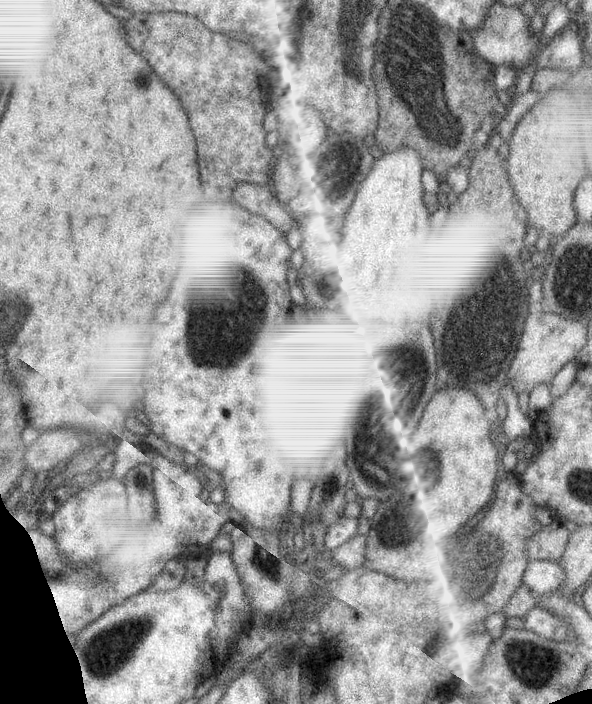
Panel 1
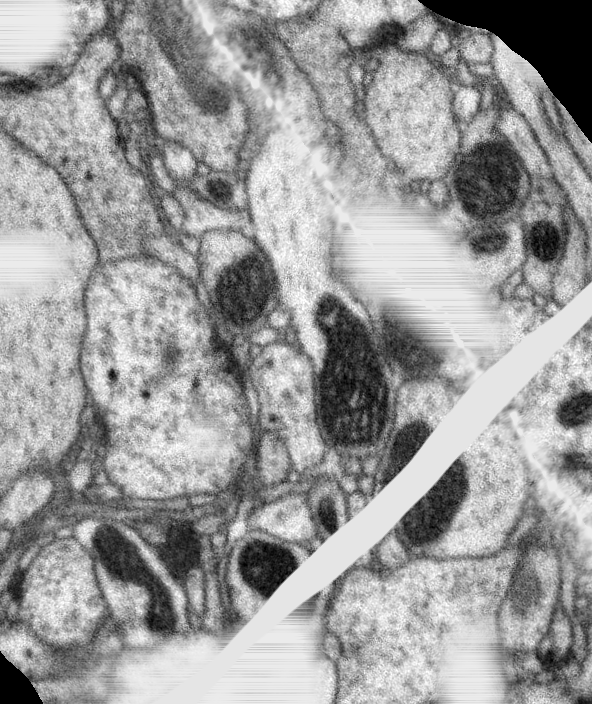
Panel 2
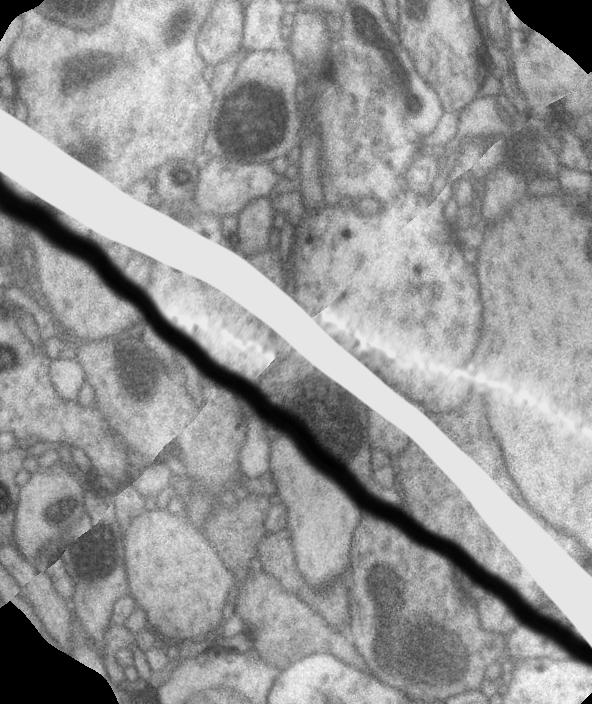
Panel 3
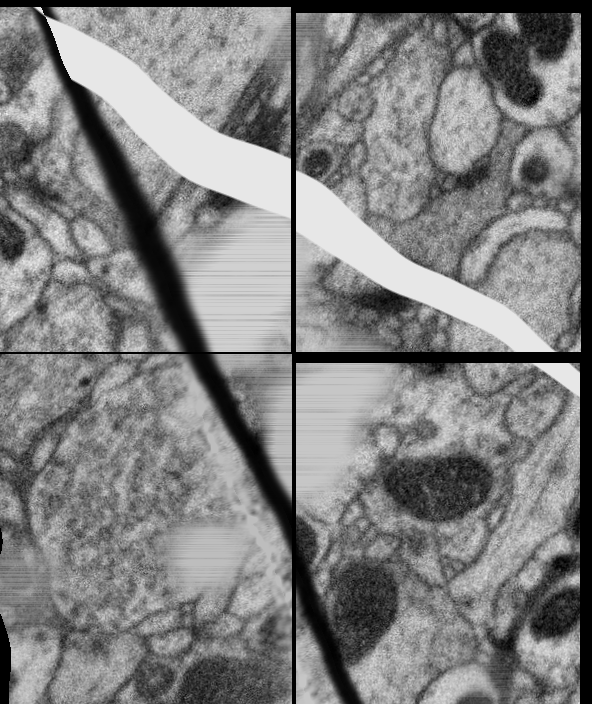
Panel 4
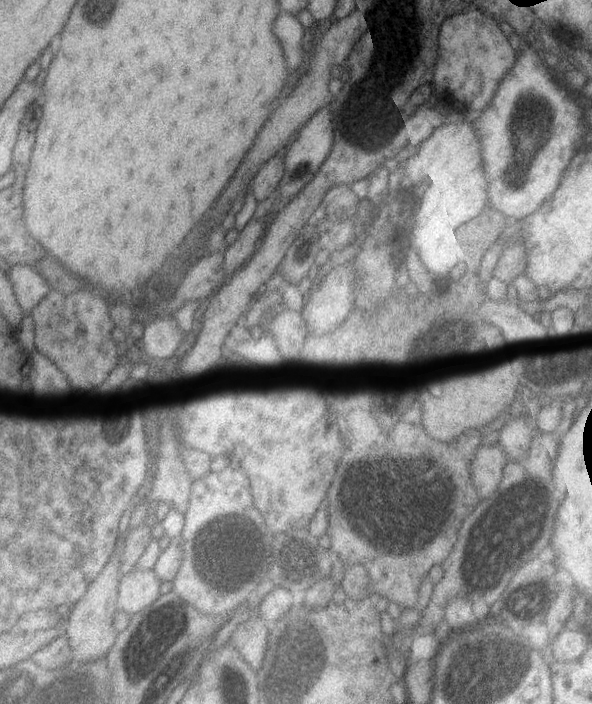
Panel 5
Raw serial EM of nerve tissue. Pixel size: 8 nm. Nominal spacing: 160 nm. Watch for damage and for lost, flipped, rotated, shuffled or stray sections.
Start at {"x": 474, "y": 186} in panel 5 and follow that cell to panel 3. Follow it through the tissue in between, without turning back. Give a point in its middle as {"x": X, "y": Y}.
{"x": 325, "y": 500}

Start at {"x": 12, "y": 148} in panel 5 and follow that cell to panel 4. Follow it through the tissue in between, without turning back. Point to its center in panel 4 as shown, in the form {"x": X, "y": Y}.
{"x": 31, "y": 111}

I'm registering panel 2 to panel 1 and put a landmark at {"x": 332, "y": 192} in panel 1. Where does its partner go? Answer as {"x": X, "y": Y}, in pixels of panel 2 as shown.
{"x": 235, "y": 221}

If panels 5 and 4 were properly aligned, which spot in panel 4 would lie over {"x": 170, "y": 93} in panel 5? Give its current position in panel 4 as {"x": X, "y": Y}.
{"x": 172, "y": 21}

